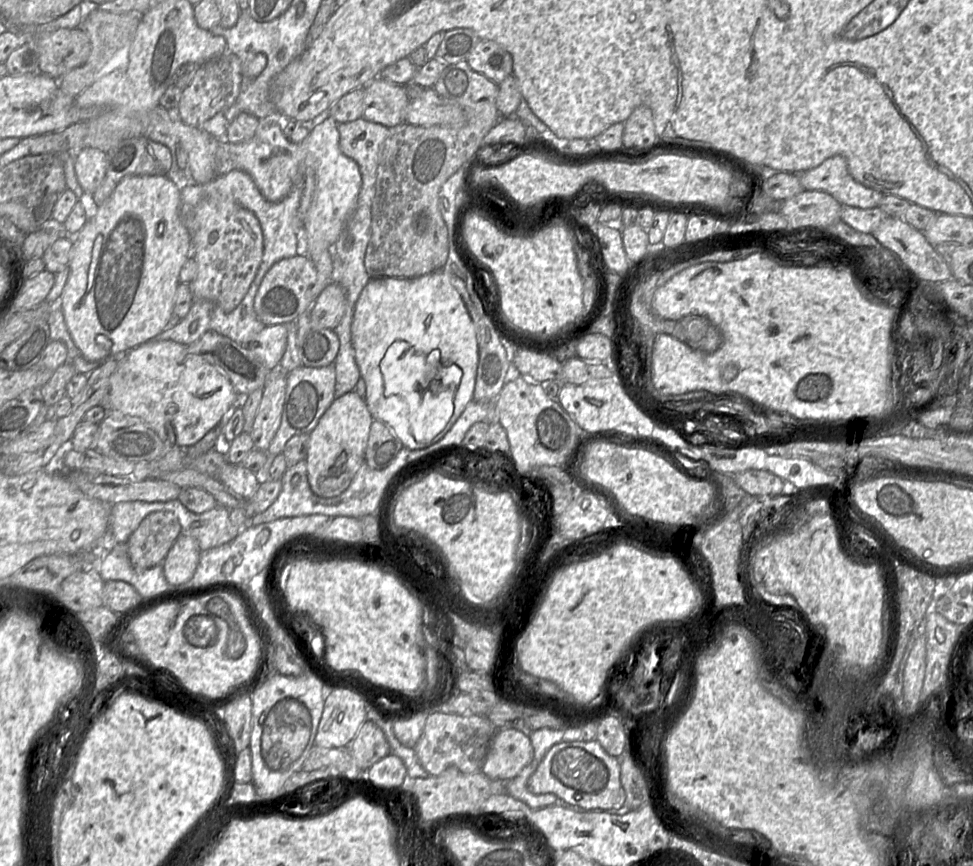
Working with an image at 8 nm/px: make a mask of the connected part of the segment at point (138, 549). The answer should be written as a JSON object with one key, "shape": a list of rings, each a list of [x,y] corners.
{"shape":[[[173,513],[148,514],[127,541],[131,565],[135,569],[149,569],[162,563],[180,533],[180,522]]]}

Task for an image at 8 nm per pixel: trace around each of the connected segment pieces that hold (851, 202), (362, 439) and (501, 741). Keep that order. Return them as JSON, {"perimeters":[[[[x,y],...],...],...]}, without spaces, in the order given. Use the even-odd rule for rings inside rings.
{"perimeters":[[[[840,155],[830,157],[818,167],[796,175],[804,190],[826,192],[842,206],[874,208],[879,206],[883,195],[890,195],[855,180],[848,171],[846,160]]],[[[354,390],[335,398],[322,415],[317,426],[309,434],[306,457],[308,482],[316,495],[331,498],[347,489],[365,461],[364,455],[373,419],[365,399]]],[[[514,728],[497,730],[482,766],[482,773],[490,779],[510,780],[533,759],[529,734]]]]}

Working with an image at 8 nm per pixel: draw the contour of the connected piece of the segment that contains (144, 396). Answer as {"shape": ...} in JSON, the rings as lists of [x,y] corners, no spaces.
{"shape":[[[171,340],[148,341],[121,355],[117,361],[117,367],[110,376],[105,410],[116,410],[141,419],[162,441],[169,441],[182,449],[194,445],[218,426],[225,412],[239,402],[229,379],[202,357],[190,353],[183,344]]]}

